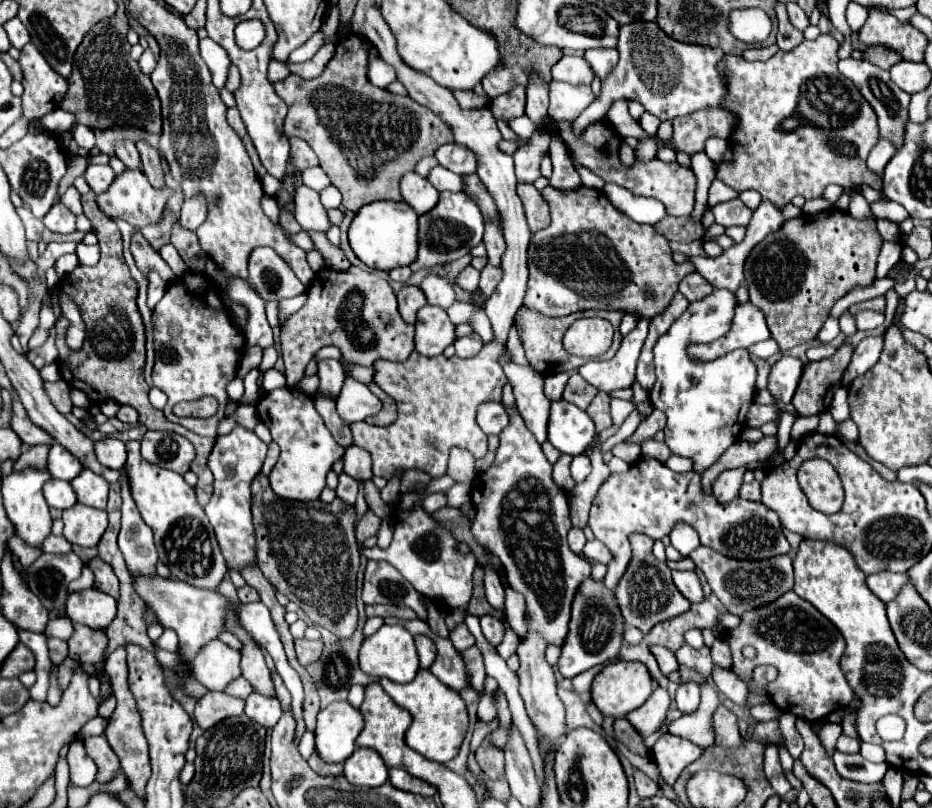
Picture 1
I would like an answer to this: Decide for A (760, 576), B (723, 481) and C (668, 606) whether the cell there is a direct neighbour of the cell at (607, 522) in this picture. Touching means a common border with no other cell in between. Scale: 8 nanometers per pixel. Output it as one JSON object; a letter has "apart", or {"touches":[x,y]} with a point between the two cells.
{"A":{"touches":[739,558]},"B":{"touches":[721,502]},"C":{"touches":[631,552]}}

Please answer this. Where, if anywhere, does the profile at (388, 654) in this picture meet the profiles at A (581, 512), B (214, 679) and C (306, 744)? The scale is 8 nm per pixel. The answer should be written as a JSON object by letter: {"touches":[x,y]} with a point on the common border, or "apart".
{"A":"apart","B":"apart","C":"apart"}

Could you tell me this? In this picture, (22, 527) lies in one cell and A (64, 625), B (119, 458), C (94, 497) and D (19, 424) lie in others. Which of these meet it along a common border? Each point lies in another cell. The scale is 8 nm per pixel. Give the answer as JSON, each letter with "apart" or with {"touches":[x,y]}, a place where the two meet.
{"A":"apart","B":"apart","C":"apart","D":"apart"}

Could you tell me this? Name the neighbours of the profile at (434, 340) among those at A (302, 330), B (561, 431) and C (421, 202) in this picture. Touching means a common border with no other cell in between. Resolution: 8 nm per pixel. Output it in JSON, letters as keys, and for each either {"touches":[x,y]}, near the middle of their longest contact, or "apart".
{"A":{"touches":[413,336]},"B":"apart","C":"apart"}

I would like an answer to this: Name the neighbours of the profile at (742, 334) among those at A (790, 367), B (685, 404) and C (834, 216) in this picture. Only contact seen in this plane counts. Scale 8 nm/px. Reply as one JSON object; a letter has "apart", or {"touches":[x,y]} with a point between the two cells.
{"A":"apart","B":{"touches":[715,340]},"C":{"touches":[764,316]}}

